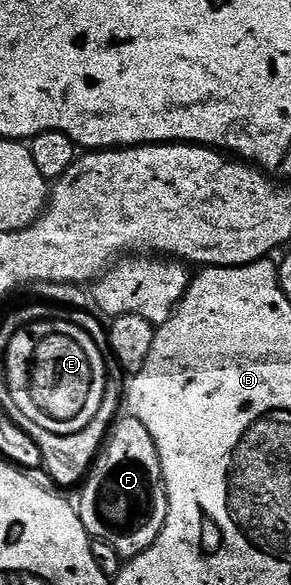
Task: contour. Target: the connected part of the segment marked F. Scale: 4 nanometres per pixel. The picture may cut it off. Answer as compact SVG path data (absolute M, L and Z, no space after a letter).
M119 417L110 427L81 490L82 499L76 502L76 509L84 528L91 539L99 538L112 544L124 560L152 548L164 528L164 520L168 520L168 496L160 456L156 444L152 444L152 436L148 436L148 428L135 418Z

